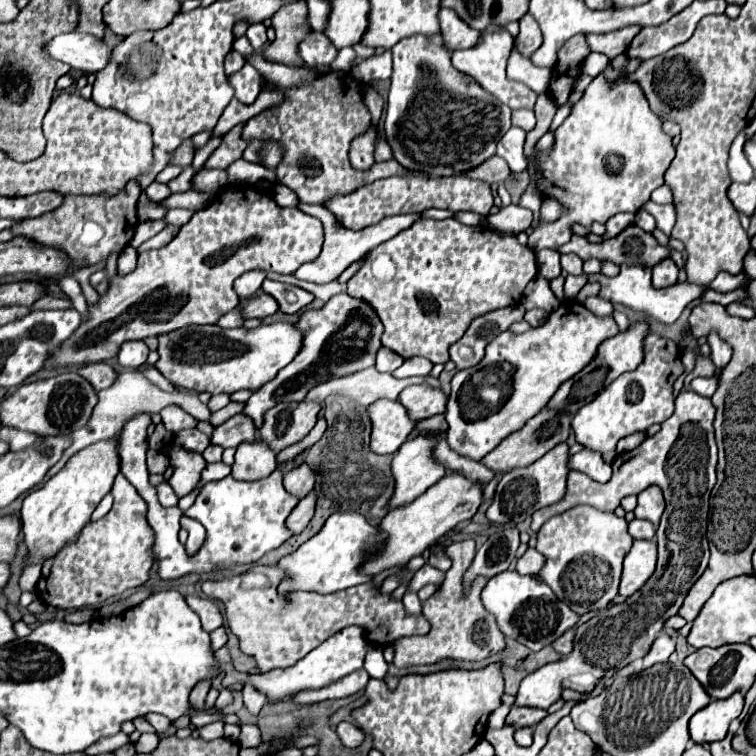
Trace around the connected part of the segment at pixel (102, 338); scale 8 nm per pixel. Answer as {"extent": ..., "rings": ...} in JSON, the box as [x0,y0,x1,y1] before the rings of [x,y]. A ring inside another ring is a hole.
{"extent":[50,184,324,366],"rings":[[[230,184],[202,210],[194,212],[190,222],[186,222],[178,236],[160,250],[142,252],[134,272],[126,276],[116,276],[110,284],[108,294],[100,296],[96,306],[90,306],[90,318],[82,322],[80,330],[60,346],[56,356],[50,358],[50,366],[66,364],[90,364],[108,360],[118,354],[122,342],[144,340],[148,336],[158,336],[172,332],[188,324],[216,324],[220,316],[236,308],[232,282],[248,270],[264,270],[278,274],[292,274],[298,266],[315,260],[321,252],[324,238],[322,222],[298,208],[282,208],[274,202],[268,192],[260,192],[254,186]]]}

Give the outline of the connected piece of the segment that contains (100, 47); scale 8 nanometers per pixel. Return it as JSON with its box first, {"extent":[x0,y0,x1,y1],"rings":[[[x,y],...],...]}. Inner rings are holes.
{"extent":[44,32,112,72],"rings":[[[66,32],[66,34],[54,36],[50,42],[46,42],[44,52],[50,58],[66,62],[76,70],[98,72],[110,60],[112,48],[90,34]]]}

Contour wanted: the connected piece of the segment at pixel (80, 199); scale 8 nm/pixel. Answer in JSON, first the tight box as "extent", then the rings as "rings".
{"extent":[10,180,142,264],"rings":[[[130,180],[120,194],[68,194],[64,196],[62,206],[52,212],[46,212],[36,218],[22,218],[18,220],[10,232],[16,236],[32,236],[32,240],[40,244],[50,244],[66,250],[74,260],[86,264],[106,262],[110,254],[120,254],[132,240],[136,226],[138,226],[138,198],[142,188],[136,180]]]}

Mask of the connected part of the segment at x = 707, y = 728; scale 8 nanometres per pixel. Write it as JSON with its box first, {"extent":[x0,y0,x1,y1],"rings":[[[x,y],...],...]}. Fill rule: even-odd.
{"extent":[690,692,744,742],"rings":[[[734,692],[730,698],[712,700],[704,710],[698,710],[690,718],[690,736],[694,742],[722,740],[732,720],[736,720],[744,706],[744,694]]]}

